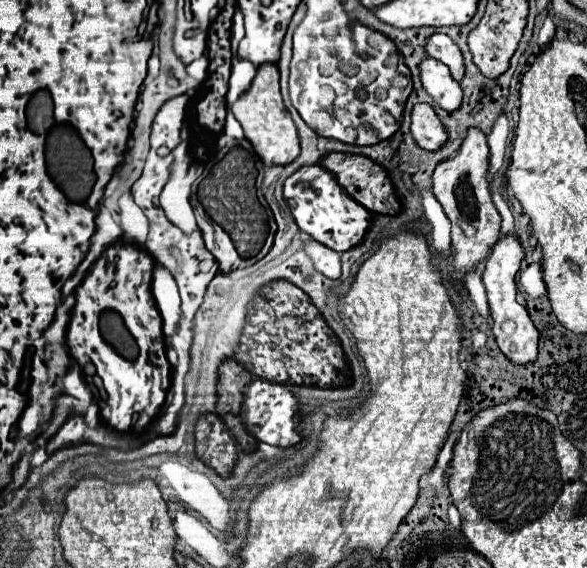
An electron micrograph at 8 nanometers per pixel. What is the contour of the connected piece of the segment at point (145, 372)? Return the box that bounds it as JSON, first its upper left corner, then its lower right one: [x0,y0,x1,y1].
[72,242,170,432]

